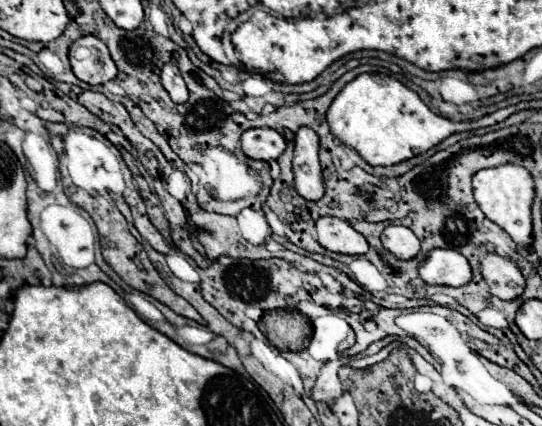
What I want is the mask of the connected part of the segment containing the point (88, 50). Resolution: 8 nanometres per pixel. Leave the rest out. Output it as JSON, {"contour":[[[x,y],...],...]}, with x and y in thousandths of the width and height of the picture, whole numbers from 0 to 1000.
{"contour":[[[170,80],[144,89],[129,108],[129,150],[137,178],[159,197],[196,197],[218,174],[199,108]]]}

